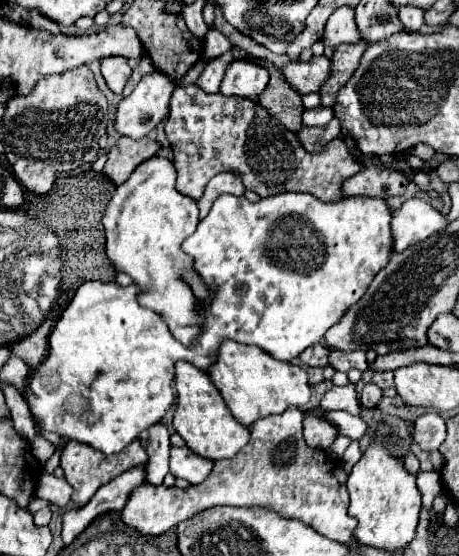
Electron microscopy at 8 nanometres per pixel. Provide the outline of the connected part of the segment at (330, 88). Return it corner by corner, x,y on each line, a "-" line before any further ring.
361,40
357,44
341,44
335,48
335,54
331,58
331,74
327,82
317,92
321,96
321,106
333,106
335,104
335,92
351,78
355,68
359,66
359,60
367,48
367,42

